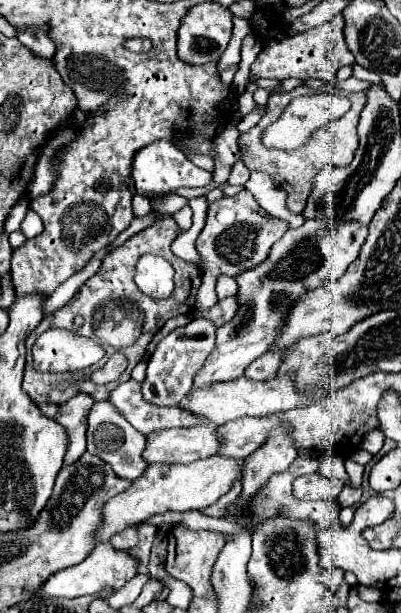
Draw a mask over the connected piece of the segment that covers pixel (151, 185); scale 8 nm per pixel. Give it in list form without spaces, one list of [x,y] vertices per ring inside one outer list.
[[[163,139],[163,141],[157,141],[157,143],[137,151],[137,155],[133,159],[133,181],[135,181],[137,195],[143,195],[151,203],[155,203],[155,201],[165,199],[179,187],[205,187],[205,185],[213,183],[213,175],[207,173],[205,169],[193,165],[183,155],[183,151],[179,151],[169,141]]]

